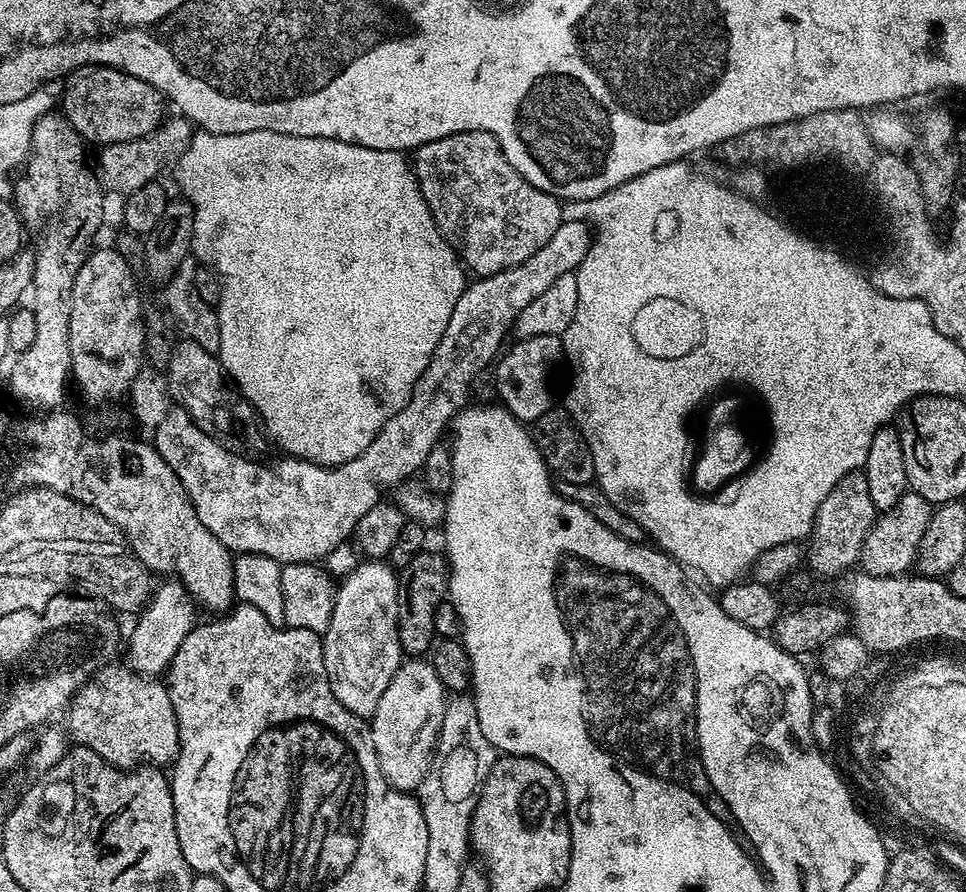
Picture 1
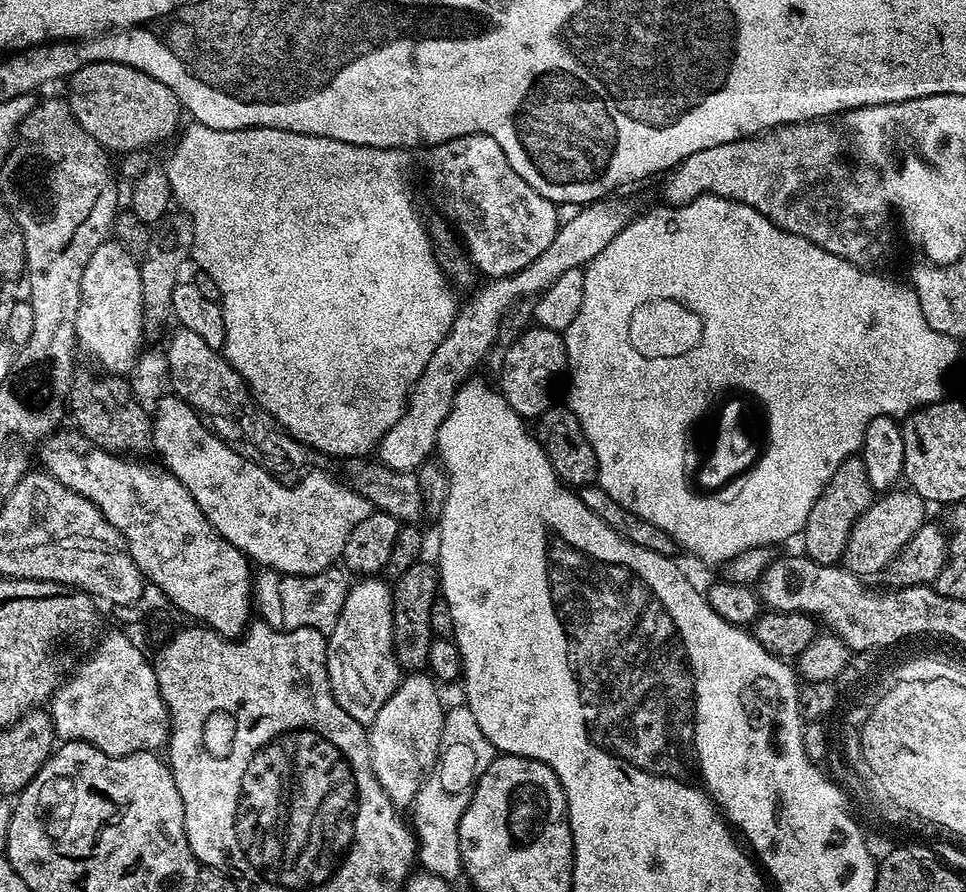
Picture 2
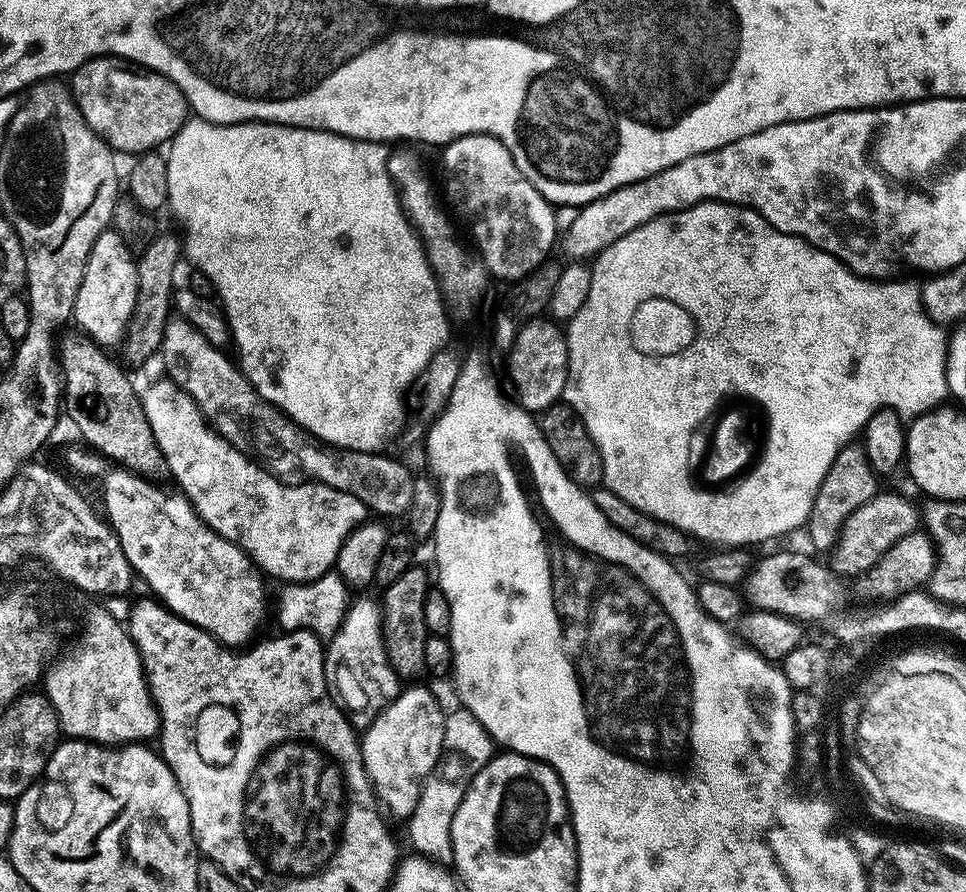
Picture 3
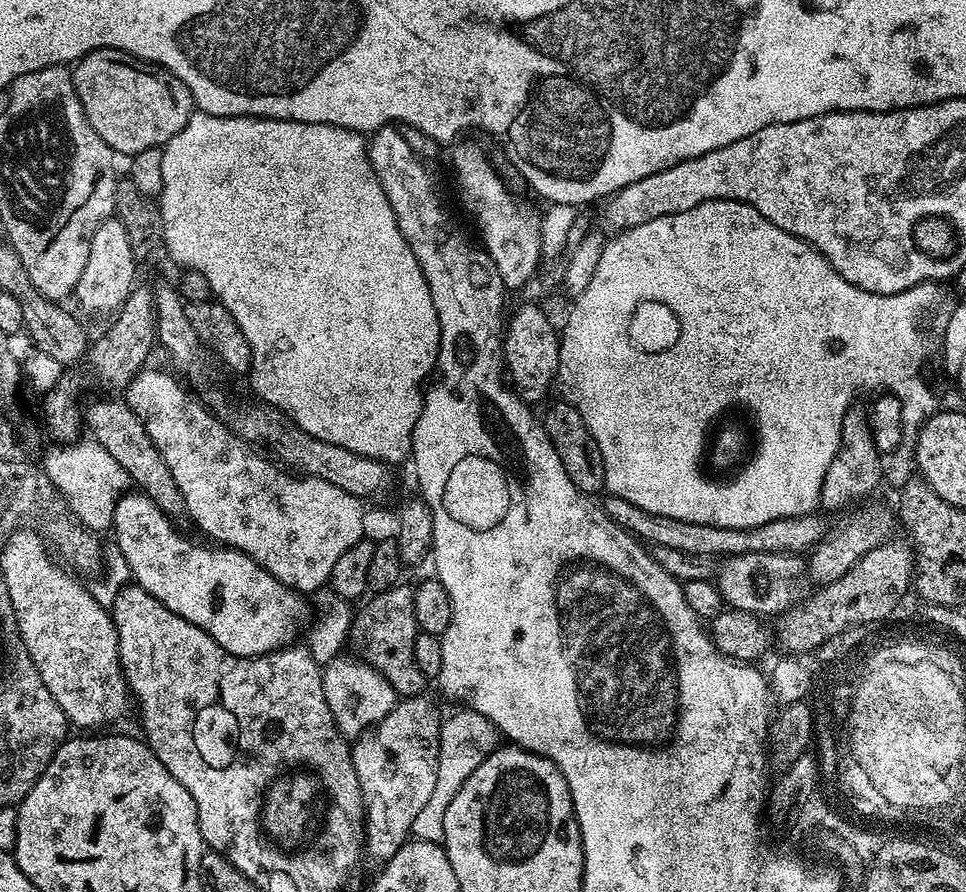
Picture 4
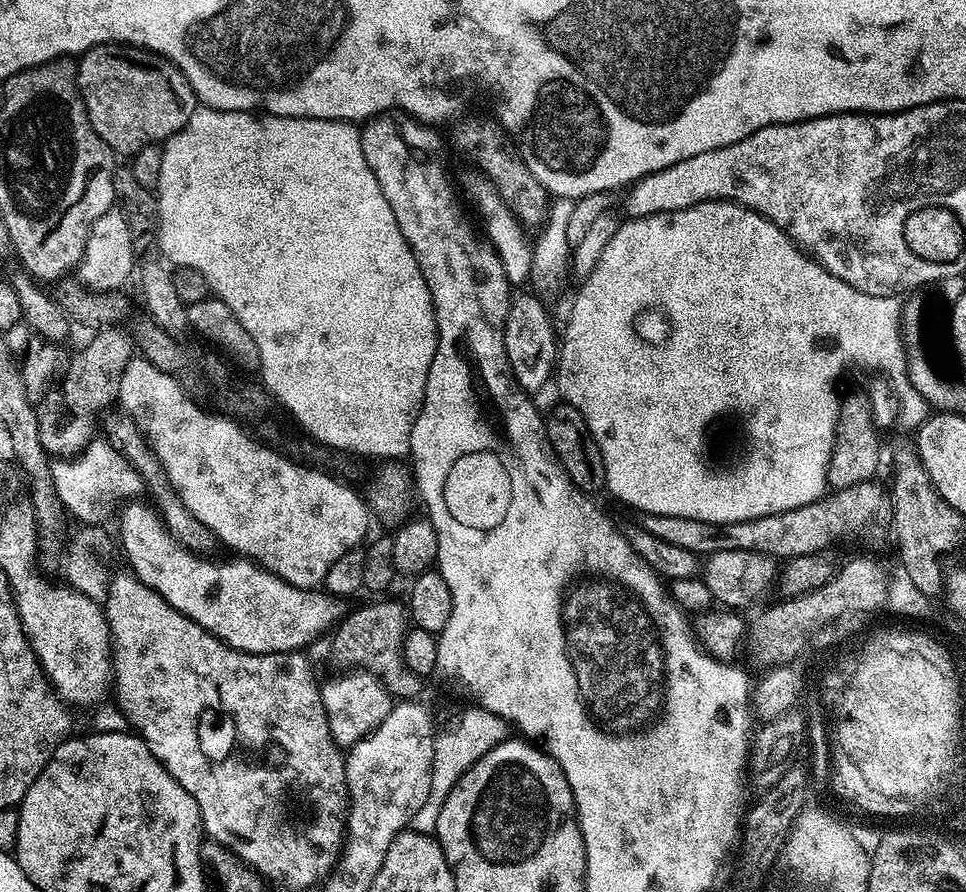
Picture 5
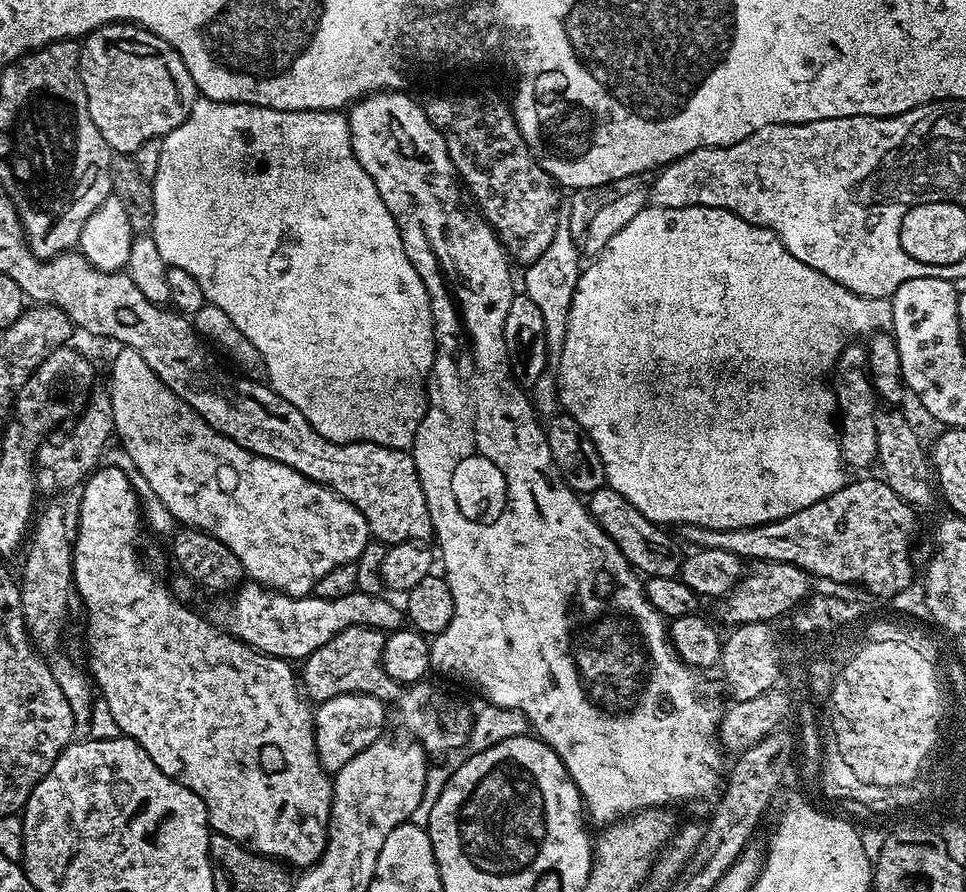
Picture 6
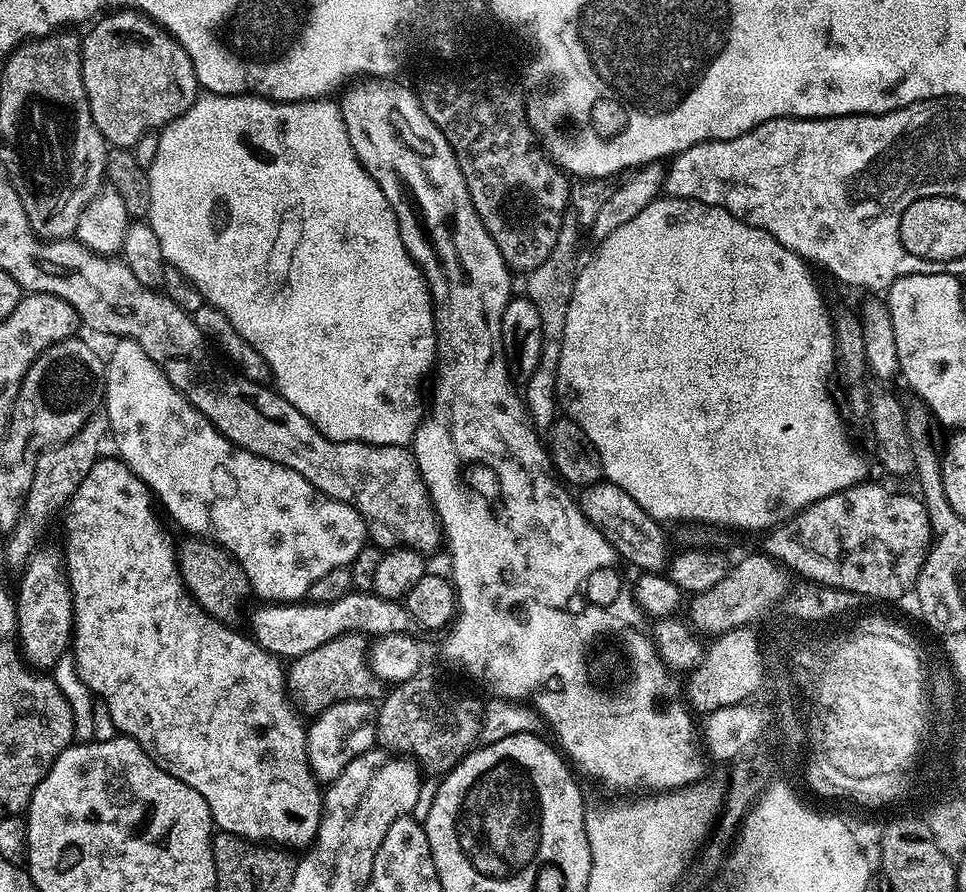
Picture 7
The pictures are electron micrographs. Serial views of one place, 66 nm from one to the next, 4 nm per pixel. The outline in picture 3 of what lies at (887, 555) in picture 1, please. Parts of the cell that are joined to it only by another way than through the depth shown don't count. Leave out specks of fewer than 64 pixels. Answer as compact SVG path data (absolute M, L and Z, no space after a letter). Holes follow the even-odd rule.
M877 491L876 497L854 510L840 531L836 545L830 550L830 567L837 577L855 578L869 572L874 565L898 542L898 538L906 538L906 534L917 531L918 508L904 496L896 492Z

